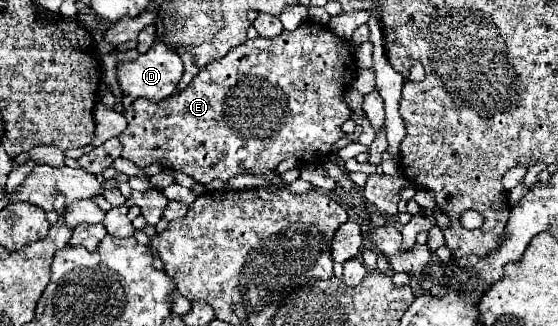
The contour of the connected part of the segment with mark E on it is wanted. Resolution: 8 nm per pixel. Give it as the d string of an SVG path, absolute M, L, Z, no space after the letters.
M307 21L303 25L299 25L295 31L283 31L279 37L273 37L273 39L265 39L265 37L257 37L253 41L245 41L241 43L239 47L233 47L227 55L223 55L221 59L215 59L211 61L209 65L205 65L199 75L177 95L165 99L165 101L147 101L147 99L135 99L129 107L123 109L123 115L127 117L129 125L127 129L119 135L119 141L123 145L123 153L121 157L123 159L129 159L133 161L137 167L147 167L151 163L163 163L163 167L167 169L173 169L173 171L181 171L185 175L189 175L191 179L195 179L197 183L203 183L207 185L209 181L213 179L223 179L223 181L229 181L231 177L235 175L243 175L243 173L253 173L253 175L259 175L259 173L265 173L265 171L275 171L277 165L281 161L285 161L287 157L297 157L299 161L303 163L309 163L309 161L319 161L321 157L325 157L333 143L339 141L343 137L343 131L341 131L341 125L351 117L351 111L343 99L345 95L345 89L351 85L353 81L353 75L355 75L355 55L353 55L353 49L351 45L347 47L347 43L337 37L333 31L329 31L325 25L319 25L319 23L313 23L313 21Z

